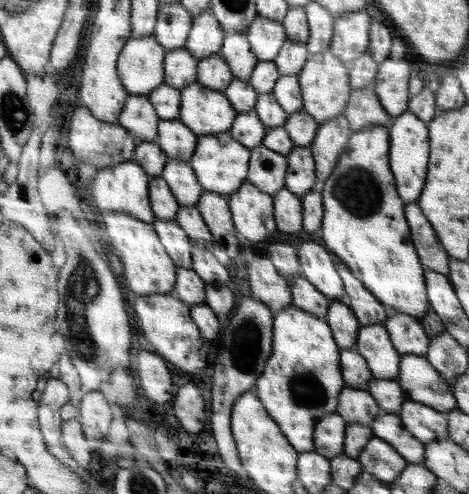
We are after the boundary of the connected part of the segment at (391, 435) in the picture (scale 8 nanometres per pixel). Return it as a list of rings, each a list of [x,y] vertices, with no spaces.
[[[381,412],[371,428],[375,437],[389,442],[408,463],[424,465],[424,444],[405,429],[398,414]]]

